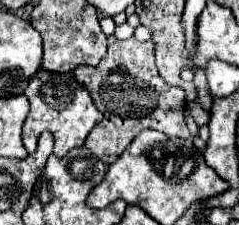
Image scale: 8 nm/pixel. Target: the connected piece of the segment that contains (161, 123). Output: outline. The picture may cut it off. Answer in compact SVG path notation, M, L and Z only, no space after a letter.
M114 36L108 38L108 52L102 58L102 62L92 68L92 66L80 66L74 70L74 78L90 92L96 108L104 114L102 122L90 132L90 136L86 138L84 146L104 164L112 164L116 162L116 158L124 152L124 148L146 128L154 128L164 132L170 138L190 138L190 130L186 128L184 122L184 106L186 106L186 98L184 98L184 90L178 86L170 86L166 84L154 64L154 42L138 42L136 38L128 38L128 40L118 40Z

